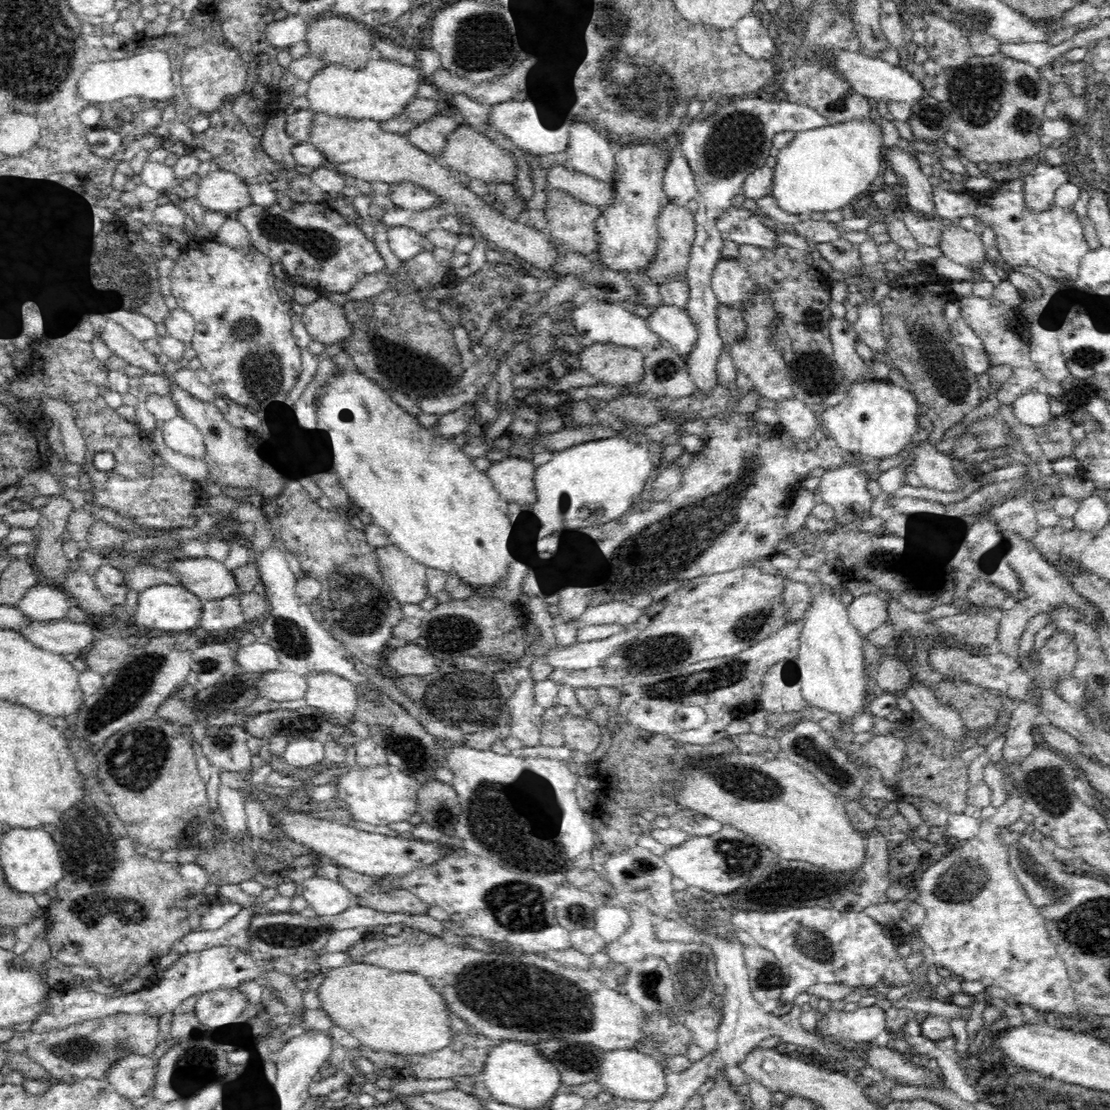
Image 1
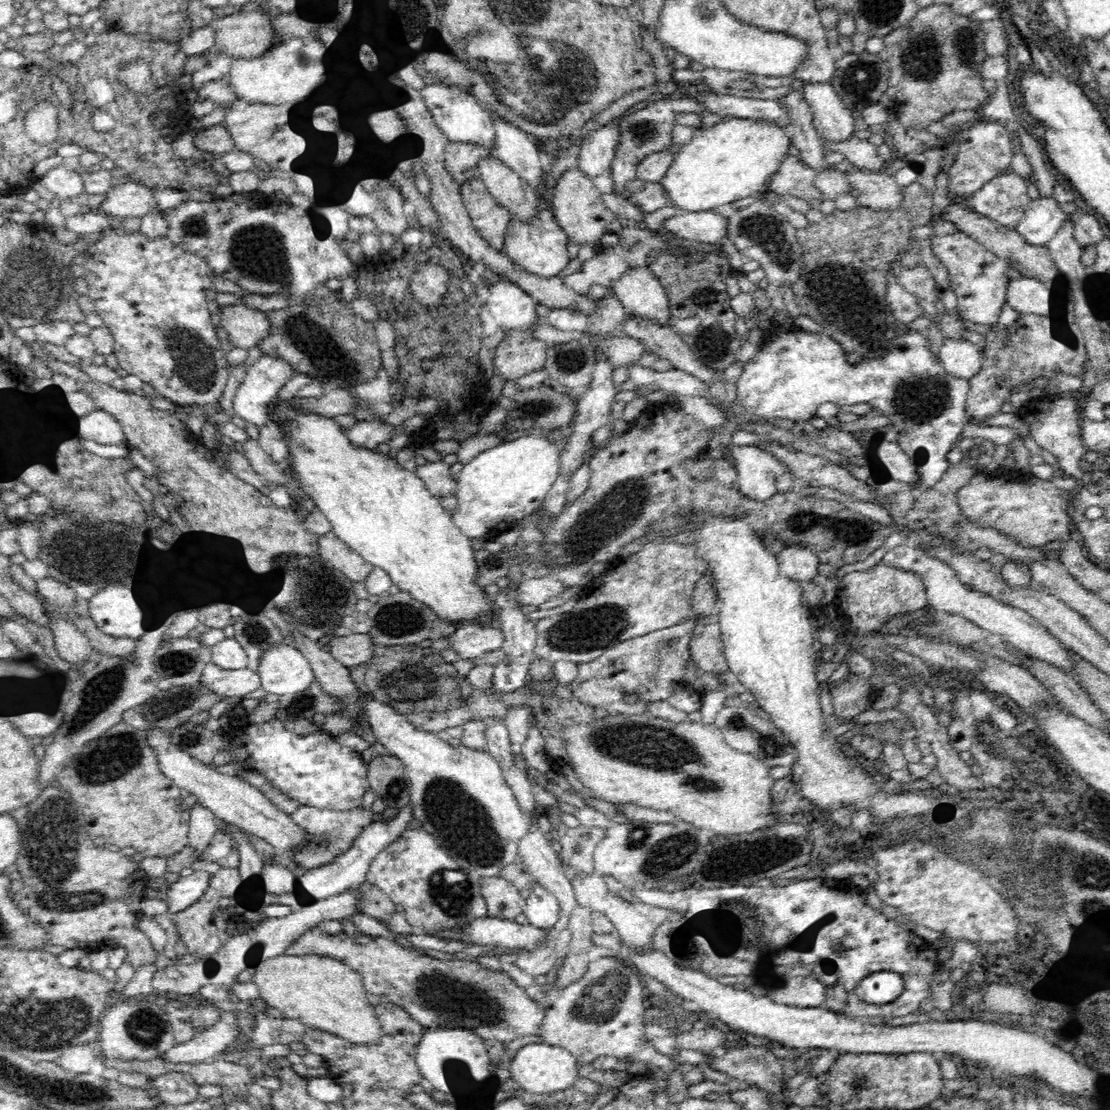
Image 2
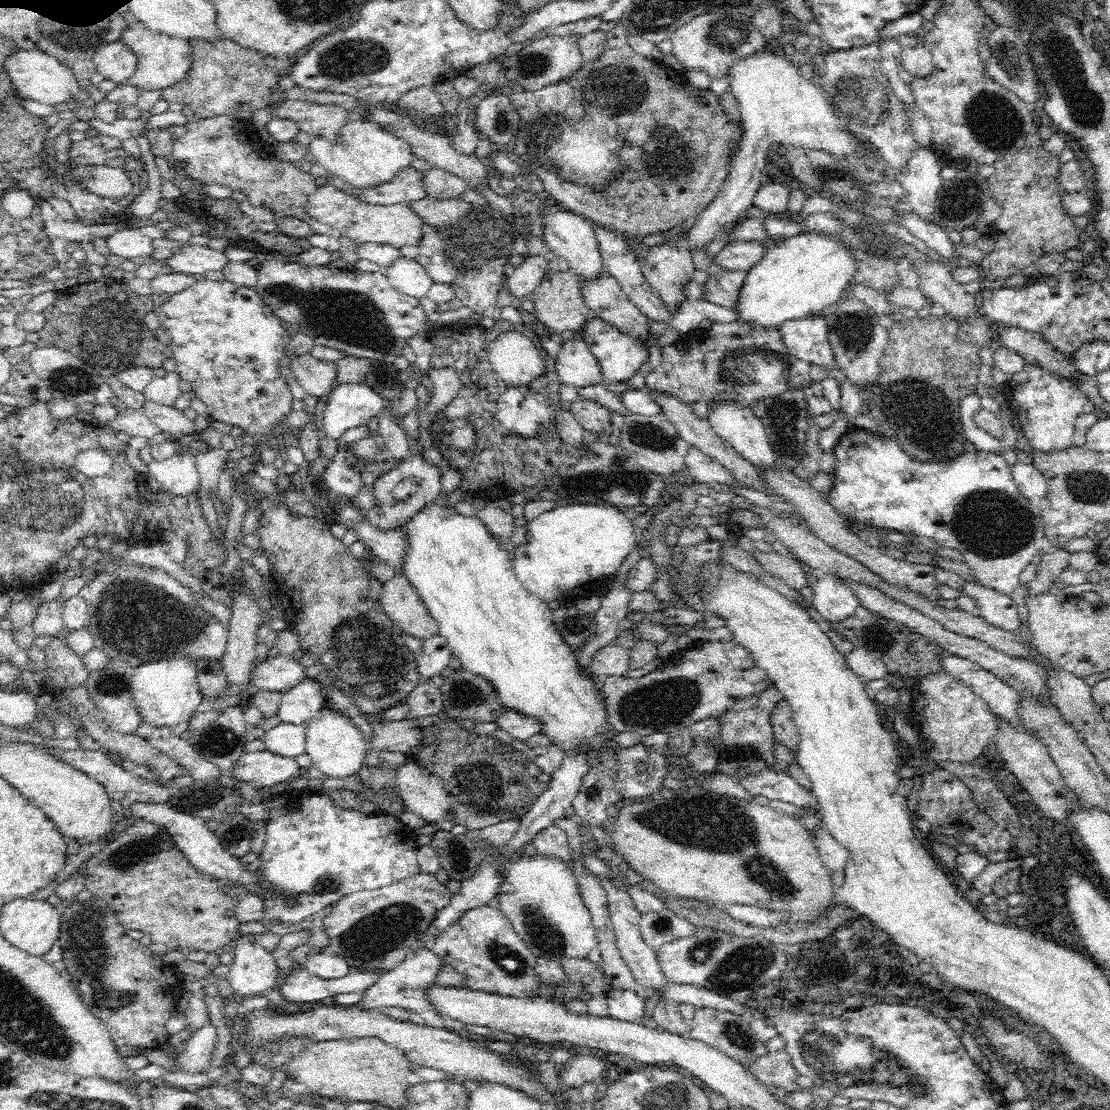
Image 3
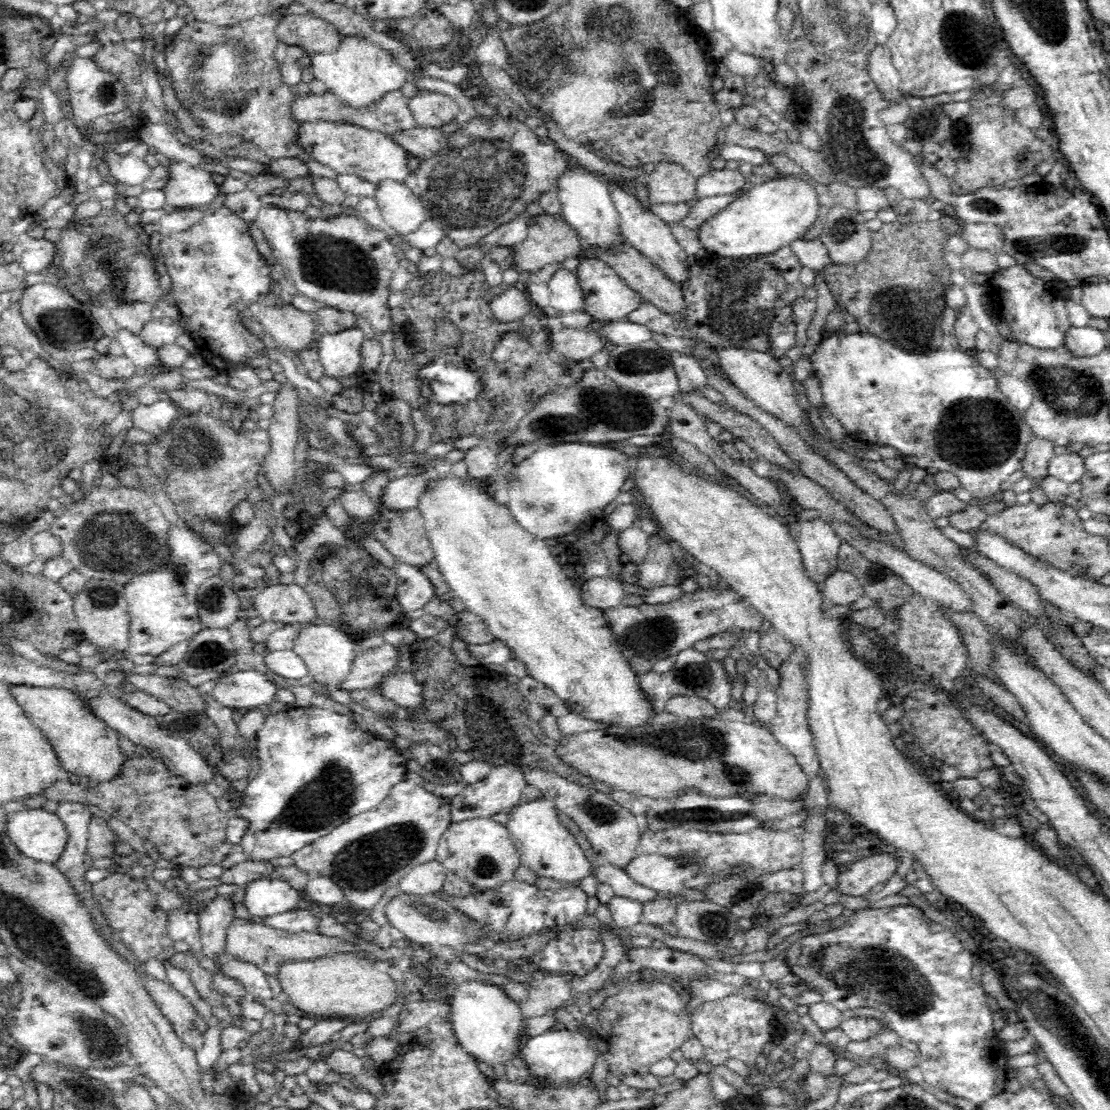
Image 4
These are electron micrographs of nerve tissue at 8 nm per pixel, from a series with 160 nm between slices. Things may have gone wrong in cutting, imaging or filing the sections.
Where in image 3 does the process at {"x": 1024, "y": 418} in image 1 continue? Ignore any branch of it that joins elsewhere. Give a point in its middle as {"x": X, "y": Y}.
{"x": 1031, "y": 483}

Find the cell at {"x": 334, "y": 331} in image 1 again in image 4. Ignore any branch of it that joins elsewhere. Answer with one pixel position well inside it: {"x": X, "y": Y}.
{"x": 295, "y": 330}

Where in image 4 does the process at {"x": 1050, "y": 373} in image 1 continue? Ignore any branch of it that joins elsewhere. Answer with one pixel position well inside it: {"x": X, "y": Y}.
{"x": 1037, "y": 311}

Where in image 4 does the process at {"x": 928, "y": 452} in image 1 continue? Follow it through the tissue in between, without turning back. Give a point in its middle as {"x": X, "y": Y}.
{"x": 1107, "y": 607}

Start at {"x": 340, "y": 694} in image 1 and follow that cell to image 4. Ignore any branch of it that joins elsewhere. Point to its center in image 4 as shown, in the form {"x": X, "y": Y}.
{"x": 328, "y": 654}

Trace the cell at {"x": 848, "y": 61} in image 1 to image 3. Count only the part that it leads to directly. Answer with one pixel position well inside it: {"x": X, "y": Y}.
{"x": 778, "y": 105}

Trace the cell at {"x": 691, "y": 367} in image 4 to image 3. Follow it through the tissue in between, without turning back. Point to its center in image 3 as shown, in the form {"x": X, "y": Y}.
{"x": 702, "y": 467}

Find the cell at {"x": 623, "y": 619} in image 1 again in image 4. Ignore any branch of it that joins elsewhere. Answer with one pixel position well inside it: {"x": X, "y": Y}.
{"x": 605, "y": 593}

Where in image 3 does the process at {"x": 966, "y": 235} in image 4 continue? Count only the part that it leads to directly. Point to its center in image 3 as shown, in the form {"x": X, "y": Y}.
{"x": 1032, "y": 349}

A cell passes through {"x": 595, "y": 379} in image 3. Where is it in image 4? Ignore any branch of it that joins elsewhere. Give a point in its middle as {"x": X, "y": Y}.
{"x": 565, "y": 289}

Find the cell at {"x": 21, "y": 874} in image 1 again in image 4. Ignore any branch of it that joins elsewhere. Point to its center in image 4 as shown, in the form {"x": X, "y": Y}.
{"x": 40, "y": 835}

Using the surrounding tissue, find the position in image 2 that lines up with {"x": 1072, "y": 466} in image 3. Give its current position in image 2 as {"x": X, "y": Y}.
{"x": 1001, "y": 331}

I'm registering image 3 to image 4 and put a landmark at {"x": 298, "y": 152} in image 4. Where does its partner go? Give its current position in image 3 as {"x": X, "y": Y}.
{"x": 294, "y": 222}

